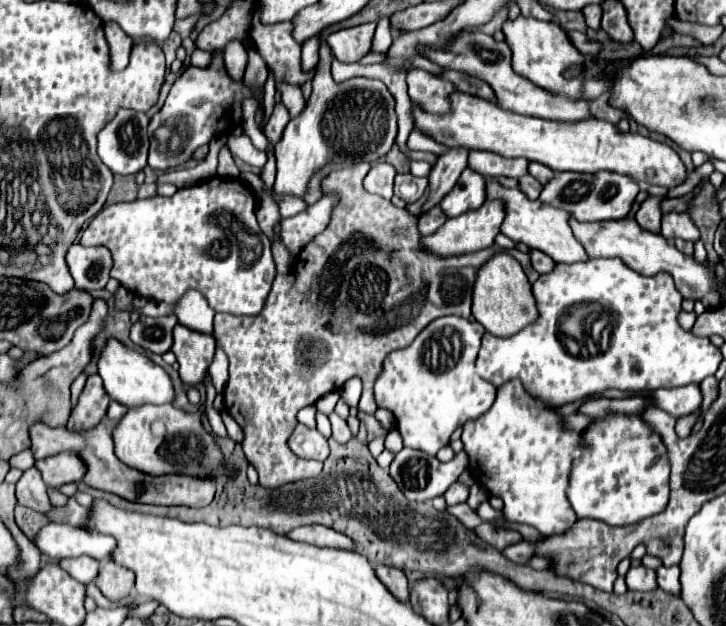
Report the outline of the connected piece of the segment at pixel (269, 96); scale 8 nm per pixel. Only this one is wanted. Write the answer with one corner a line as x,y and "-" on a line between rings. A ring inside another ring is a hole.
269,70
269,76
267,78
264,91
263,103
265,106
265,121
267,122
273,111
276,94
275,80
271,70

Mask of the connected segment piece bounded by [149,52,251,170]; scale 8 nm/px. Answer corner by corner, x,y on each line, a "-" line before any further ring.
215,52
207,68
187,68
173,84
163,108
149,122
149,166
153,170
169,170
185,164
199,146
209,144
217,130
227,134
239,124
241,100
249,96
251,92
243,82
233,82
227,76
221,52

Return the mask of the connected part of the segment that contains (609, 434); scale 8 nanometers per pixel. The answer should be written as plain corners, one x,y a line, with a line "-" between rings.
617,414
593,418
581,432
581,446
571,464
567,498
577,514
577,518
601,520
609,526
629,526
637,524
649,516
661,514
669,502
669,458
667,446
661,436
649,426
641,414

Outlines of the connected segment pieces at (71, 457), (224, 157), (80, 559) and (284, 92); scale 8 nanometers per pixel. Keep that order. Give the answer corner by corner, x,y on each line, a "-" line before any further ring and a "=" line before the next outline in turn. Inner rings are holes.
67,452
37,460
35,468
41,472
43,482
49,488
57,488
69,482
79,482
83,478
83,462
79,462
75,454
67,454
=
223,146
221,152
219,152
219,168
217,168
217,174
221,178
239,178
239,170
233,164
233,156
231,156
231,152
229,152
227,146
=
77,556
77,558
63,558
59,560
59,566
75,580
89,584
99,574
99,562
91,556
=
277,86
277,88
281,90
281,100
287,106
289,116
297,118
305,108
305,98
303,98
299,86

